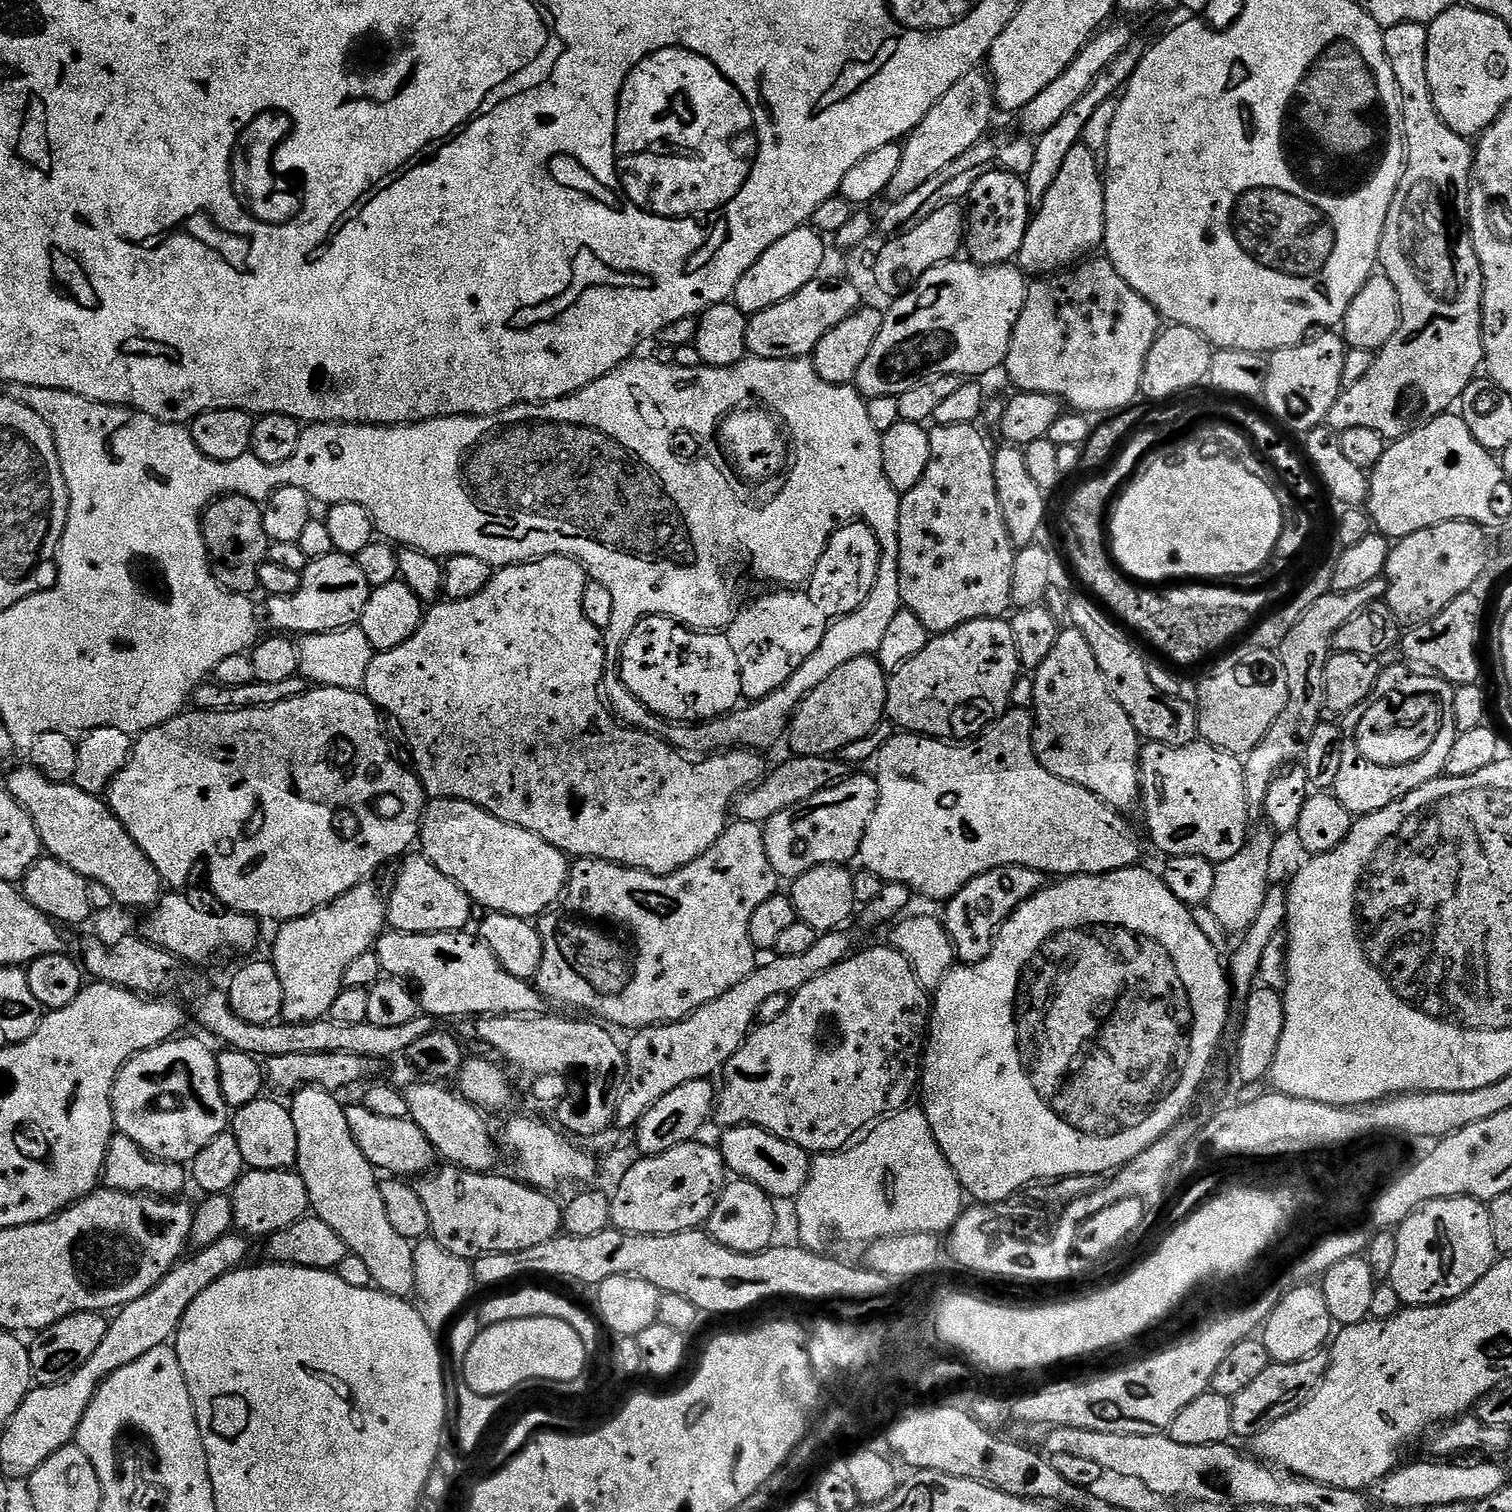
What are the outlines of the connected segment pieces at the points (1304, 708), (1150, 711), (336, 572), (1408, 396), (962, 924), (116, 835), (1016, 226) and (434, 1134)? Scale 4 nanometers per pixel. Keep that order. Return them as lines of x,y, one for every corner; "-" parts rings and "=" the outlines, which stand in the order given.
1383,576
1374,578
1374,582
1366,582
1366,586
1358,586
1358,590
1349,592
1327,592
1290,630
1288,637
1282,641
1278,655
1286,670
1288,697
1286,710
1274,718
1274,726
1266,730
1266,738
1254,746
1252,752
1243,757
1244,785
1246,786
1246,802
1249,813
1256,814
1263,809
1266,793
1270,790
1270,782
1278,778
1285,768
1303,761
1306,750
1310,746
1310,738
1314,730
1322,722
1324,710
1324,671
1330,655
1330,645
1334,634
1338,634
1338,626
1342,626
1354,614
1363,612
1371,604
1383,601
1388,594
1388,582
=
1073,595
1069,599
1068,619
1071,627
1080,631
1086,642
1090,642
1090,650
1094,650
1094,658
1098,661
1098,670
1102,670
1106,678
1106,686
1114,694
1118,706
1126,710
1136,733
1145,741
1175,748
1197,743
1197,709
1189,701
1188,705
1184,696
1162,694
1162,690
1150,682
1148,660
1131,640
1133,637
1099,603
1084,596
=
333,551
330,554
326,554
326,558
318,558
311,561
308,567
304,569
298,590
294,590
294,594
289,596
268,596
266,602
268,602
268,616
266,612
266,620
273,624
275,631
280,634
296,634
292,632
298,632
301,637
308,635
318,635
320,633
337,632
340,629
350,628
359,625
362,618
362,610
366,610
366,602
368,601
369,586
366,582
366,574
362,574
362,570
358,566
358,562
351,556
344,556
341,552
=
1414,22
1390,26
1384,29
1384,45
1386,58
1390,58
1390,70
1394,70
1398,82
1406,163
1394,202
1390,202
1390,214
1386,214
1378,264
1383,275
1388,276
1398,290
1400,325
1394,338
1375,353
1366,375
1354,382
1354,386
1341,391
1326,424
1337,434
1354,430
1354,426
1367,426
1370,430
1378,430
1385,441
1391,442
1410,435
1435,416
1445,415
1451,409
1448,407
1459,401
1466,386
1477,379
1479,372
1476,371
1481,371
1484,362
1484,279
1468,229
1468,189
1474,148
1465,137
1450,130
1436,112
1430,94
1430,78
1426,78
1428,29
=
1006,866
990,870
962,886
962,890
958,890
958,894
947,901
945,908
948,909
942,913
944,929
952,940
957,961
961,965
982,962
992,948
992,941
1000,931
1000,925
1045,884
1046,876
1043,872
1022,866
=
16,768
8,776
6,790
22,805
40,835
43,851
49,857
88,880
97,880
110,890
113,901
124,908
148,910
162,895
158,870
130,838
126,826
100,796
91,796
71,782
59,784
48,780
37,768
=
995,170
983,175
968,194
963,247
966,252
968,248
967,255
981,266
1015,261
1026,236
1029,221
1027,183
1013,172
=
420,1082
424,1084
412,1084
409,1088
403,1089
406,1098
406,1106
408,1107
408,1119
413,1120
422,1130
422,1134
426,1134
426,1138
430,1138
432,1147
436,1150
436,1155
441,1161
447,1162
449,1165
464,1168
467,1172
486,1172
491,1173
492,1168
496,1164
496,1148
498,1152
498,1144
492,1141
492,1136
488,1133
488,1128
484,1125
485,1113
477,1108
475,1104
465,1100
463,1096
455,1091
447,1092
445,1085
440,1082

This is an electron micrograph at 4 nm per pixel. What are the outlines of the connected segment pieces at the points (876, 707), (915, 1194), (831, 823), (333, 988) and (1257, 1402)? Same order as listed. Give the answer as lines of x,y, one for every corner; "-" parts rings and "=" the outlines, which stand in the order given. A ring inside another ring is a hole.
875,655
859,656
850,662
846,662
842,666
838,666
834,670
834,674
830,674
830,678
826,678
826,682
822,682
812,693
802,701
799,708
792,714
791,721
786,733
786,741
793,749
791,750
797,756
832,756
839,754
839,752
852,742
858,742
859,739
866,738
870,733
885,719
886,713
884,707
886,706
886,698
888,697
888,676
885,673
883,666
880,665
879,659
=
905,1106
899,1112
883,1117
867,1135
851,1146
839,1152
817,1155
811,1161
806,1186
794,1200
796,1224
800,1227
799,1243
803,1247
823,1249
824,1239
832,1231
836,1231
844,1240
871,1242
907,1232
944,1234
954,1226
966,1207
965,1190
950,1162
942,1154
923,1107
912,1107
=
852,774
839,784
806,798
806,802
790,806
782,810
782,814
774,814
774,818
763,825
763,830
766,858
770,858
777,877
795,878
823,864
847,865
848,860
855,861
877,802
875,775
=
351,888
334,902
314,910
297,920
279,925
272,944
270,962
282,982
281,1017
290,1024
305,1024
328,1016
334,998
344,987
346,966
358,954
373,951
386,928
386,904
383,899
360,896
360,888
=
1321,1350
1306,1360
1289,1364
1275,1362
1268,1364
1266,1370
1262,1370
1262,1375
1250,1387
1242,1390
1242,1394
1231,1397
1233,1437
1254,1438
1259,1432
1278,1422
1278,1418
1286,1418
1286,1414
1303,1406
1316,1393
1317,1386
1324,1380
1329,1359
1329,1353

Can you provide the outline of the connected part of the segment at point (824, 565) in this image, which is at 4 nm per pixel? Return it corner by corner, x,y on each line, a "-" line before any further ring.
852,521
838,529
821,551
806,592
829,620
837,620
860,609
877,584
880,569
880,543
875,529
863,521

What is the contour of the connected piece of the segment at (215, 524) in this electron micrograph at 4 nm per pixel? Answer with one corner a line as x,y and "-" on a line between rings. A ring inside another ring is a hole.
222,496
208,505
202,527
208,559
212,562
212,573
220,585
232,592
255,593
260,588
260,568
268,559
270,543
264,529
261,505
245,496

